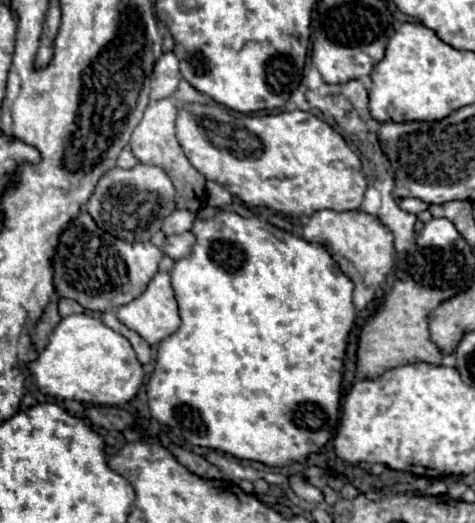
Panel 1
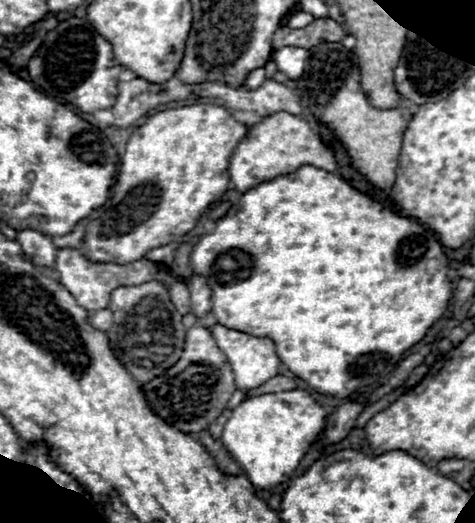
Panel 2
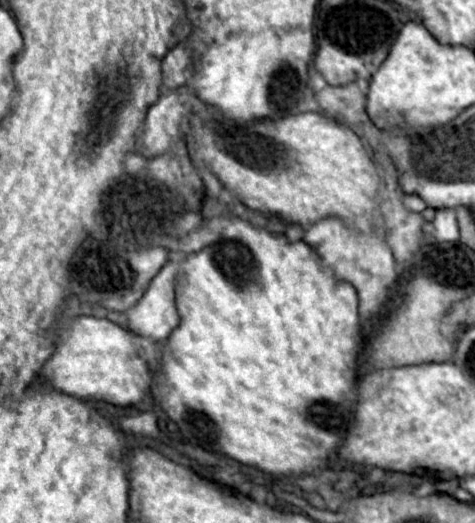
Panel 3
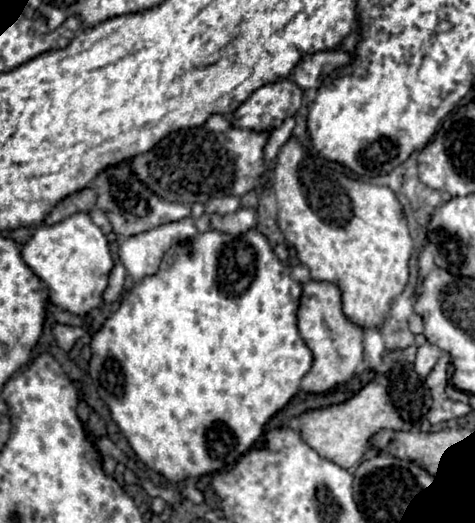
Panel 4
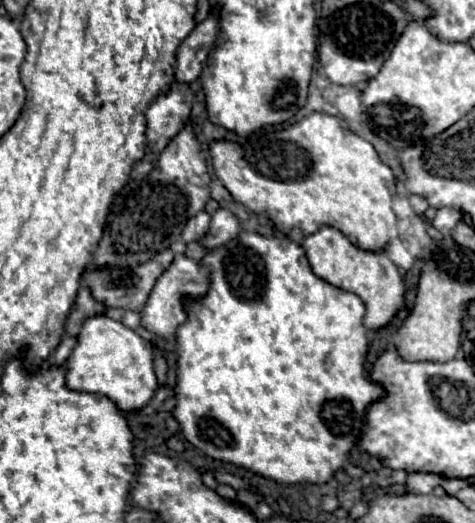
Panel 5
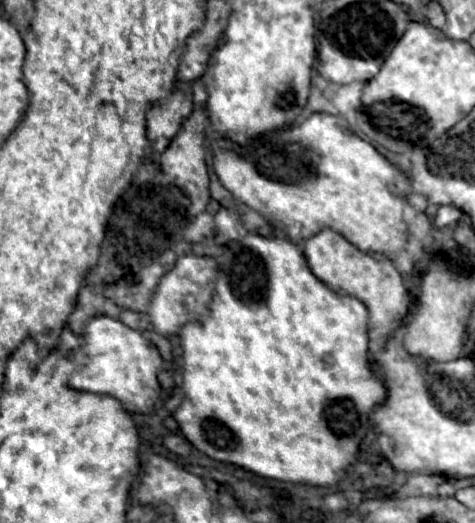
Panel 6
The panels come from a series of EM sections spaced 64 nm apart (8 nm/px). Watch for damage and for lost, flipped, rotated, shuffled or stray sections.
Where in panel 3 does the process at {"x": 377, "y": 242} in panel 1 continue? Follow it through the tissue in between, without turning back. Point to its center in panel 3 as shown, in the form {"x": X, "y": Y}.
{"x": 363, "y": 259}

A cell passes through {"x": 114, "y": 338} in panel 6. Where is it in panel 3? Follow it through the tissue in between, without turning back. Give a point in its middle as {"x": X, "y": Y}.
{"x": 98, "y": 360}

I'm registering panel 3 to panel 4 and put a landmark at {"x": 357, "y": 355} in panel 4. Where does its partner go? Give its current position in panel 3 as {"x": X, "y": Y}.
{"x": 389, "y": 263}

